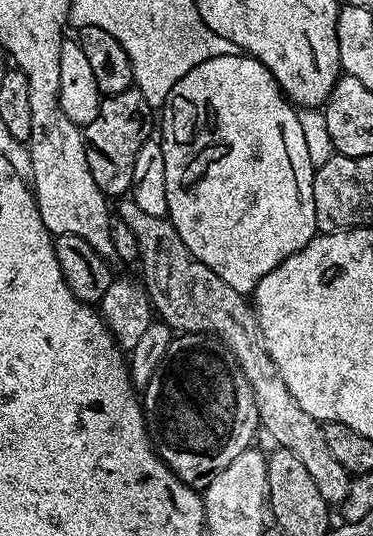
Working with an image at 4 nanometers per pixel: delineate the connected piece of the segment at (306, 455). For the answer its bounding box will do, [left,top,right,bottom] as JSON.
[116,200,352,504]

